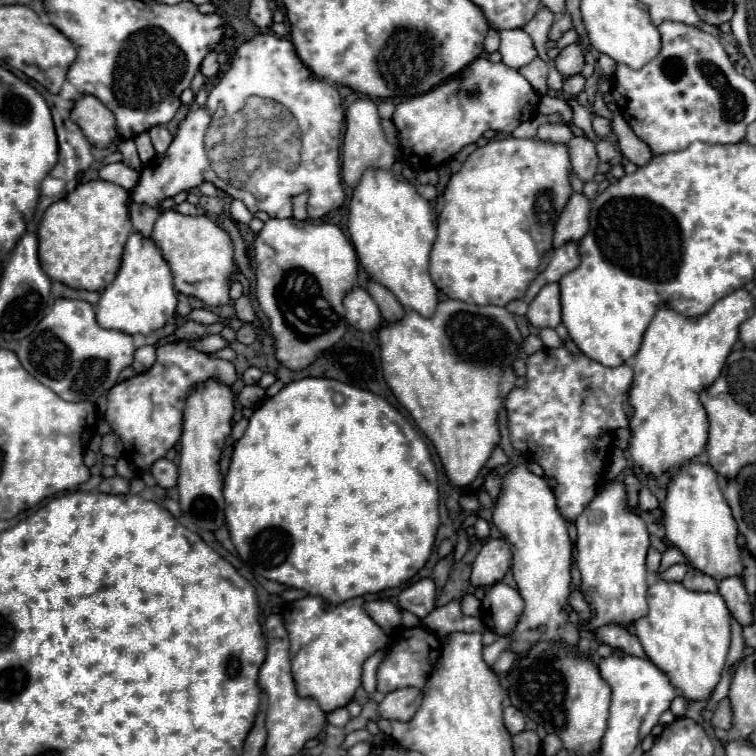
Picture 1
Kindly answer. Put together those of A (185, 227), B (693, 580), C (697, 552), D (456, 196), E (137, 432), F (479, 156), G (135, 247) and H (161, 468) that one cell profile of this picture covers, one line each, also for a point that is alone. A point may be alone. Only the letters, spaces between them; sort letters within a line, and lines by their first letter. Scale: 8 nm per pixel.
A
B
C
D F
E
G
H

